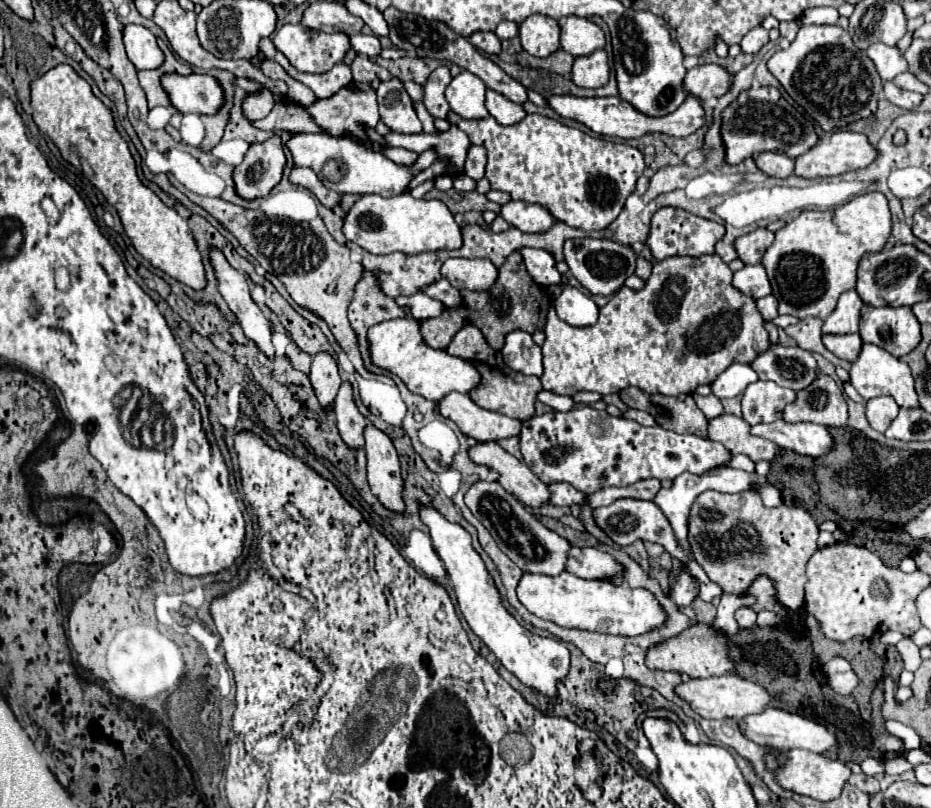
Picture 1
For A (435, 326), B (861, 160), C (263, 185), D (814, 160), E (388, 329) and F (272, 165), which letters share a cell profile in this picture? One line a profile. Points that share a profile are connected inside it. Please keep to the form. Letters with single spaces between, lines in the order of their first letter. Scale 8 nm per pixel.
A
B D
C F
E

